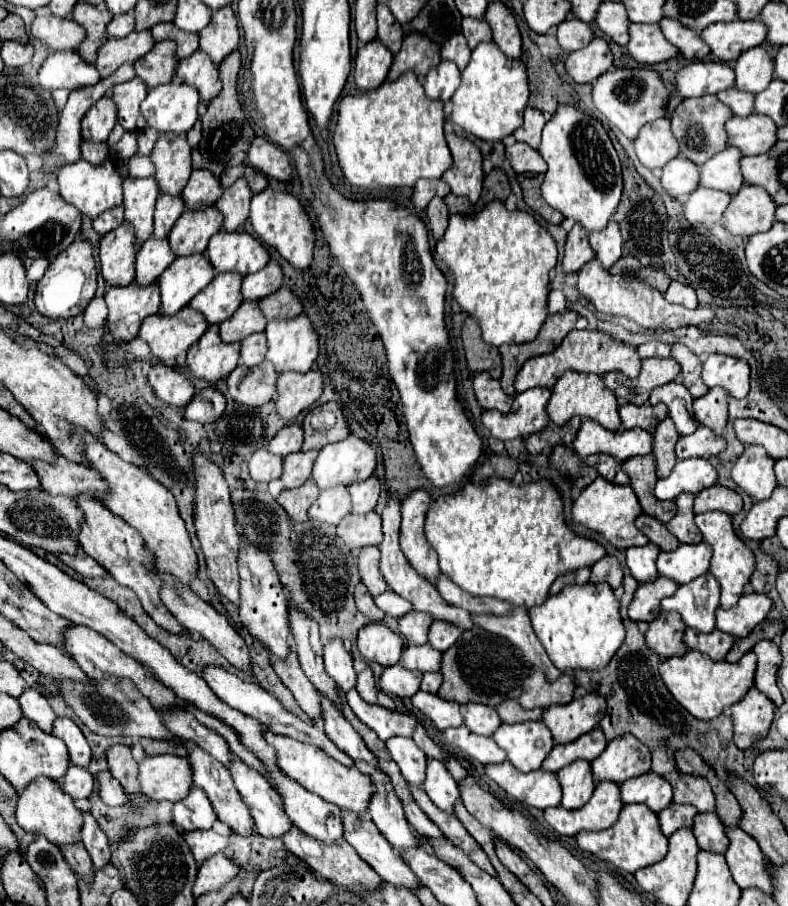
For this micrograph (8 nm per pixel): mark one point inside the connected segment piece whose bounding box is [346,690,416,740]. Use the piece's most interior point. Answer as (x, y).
(386, 723)

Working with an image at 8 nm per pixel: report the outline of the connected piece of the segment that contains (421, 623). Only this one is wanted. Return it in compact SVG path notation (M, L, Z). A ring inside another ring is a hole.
M412 610L404 614L398 622L400 622L400 634L408 644L424 644L428 640L428 630L434 618L428 618L428 614L420 614Z

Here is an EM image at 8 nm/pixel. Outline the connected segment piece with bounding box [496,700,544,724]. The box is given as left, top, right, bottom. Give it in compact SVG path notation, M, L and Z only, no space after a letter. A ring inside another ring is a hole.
M508 700L502 702L498 708L498 714L504 722L512 724L512 722L526 722L526 720L540 720L544 710L524 710L516 700Z

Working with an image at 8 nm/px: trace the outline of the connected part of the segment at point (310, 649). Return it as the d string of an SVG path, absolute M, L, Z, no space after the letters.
M292 600L288 606L290 606L290 630L304 674L310 678L310 682L316 686L320 694L330 698L334 704L340 704L336 686L324 670L322 642L316 622L312 622L312 618L308 618L308 614L304 614L302 610L296 610L296 606L292 606Z

